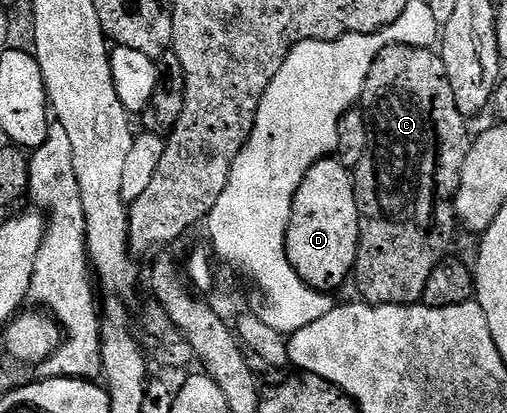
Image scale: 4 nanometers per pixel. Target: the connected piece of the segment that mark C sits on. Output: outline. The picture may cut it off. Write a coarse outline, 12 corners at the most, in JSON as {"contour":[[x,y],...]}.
{"contour":[[387,46],[358,103],[354,282],[415,306],[470,133],[444,62]]}

